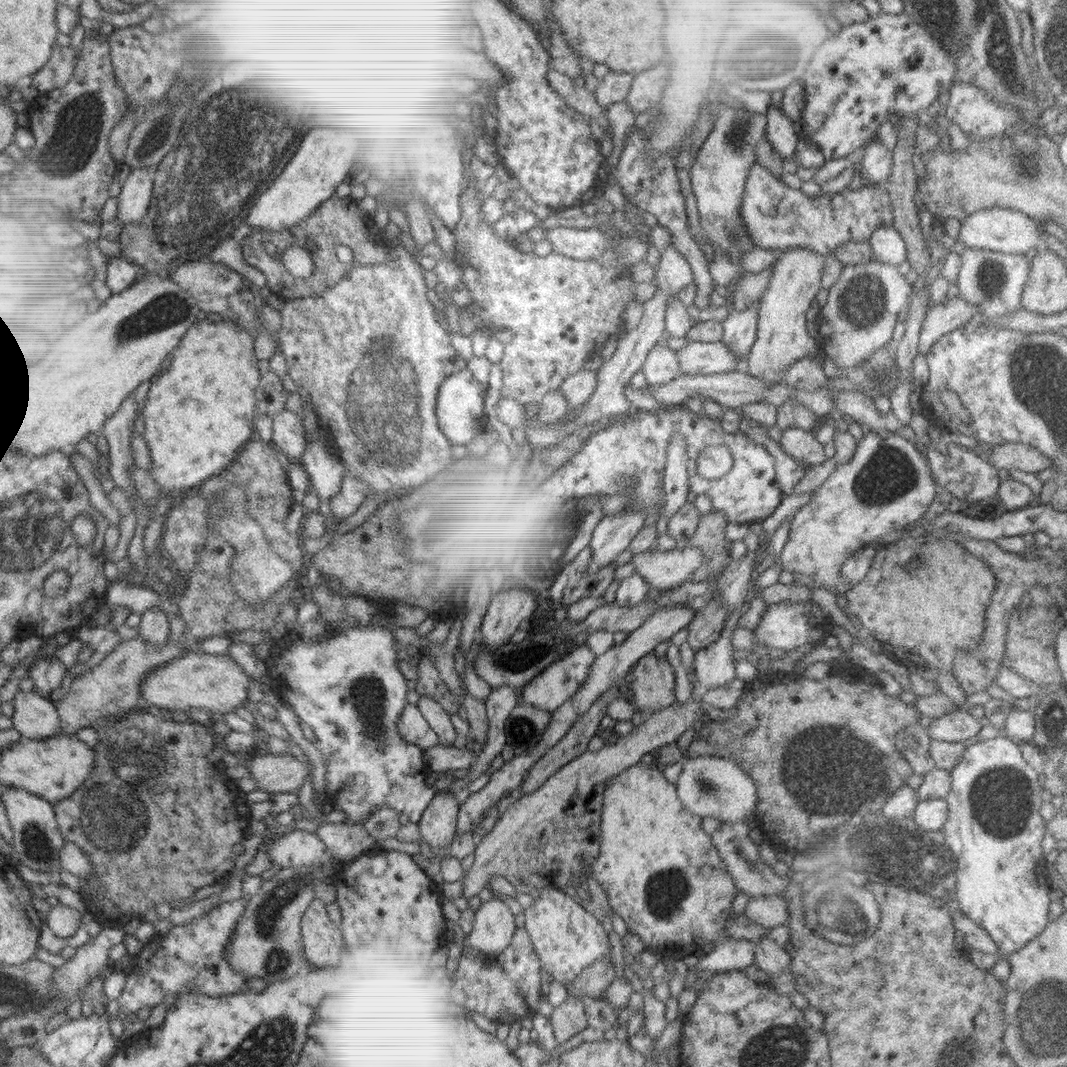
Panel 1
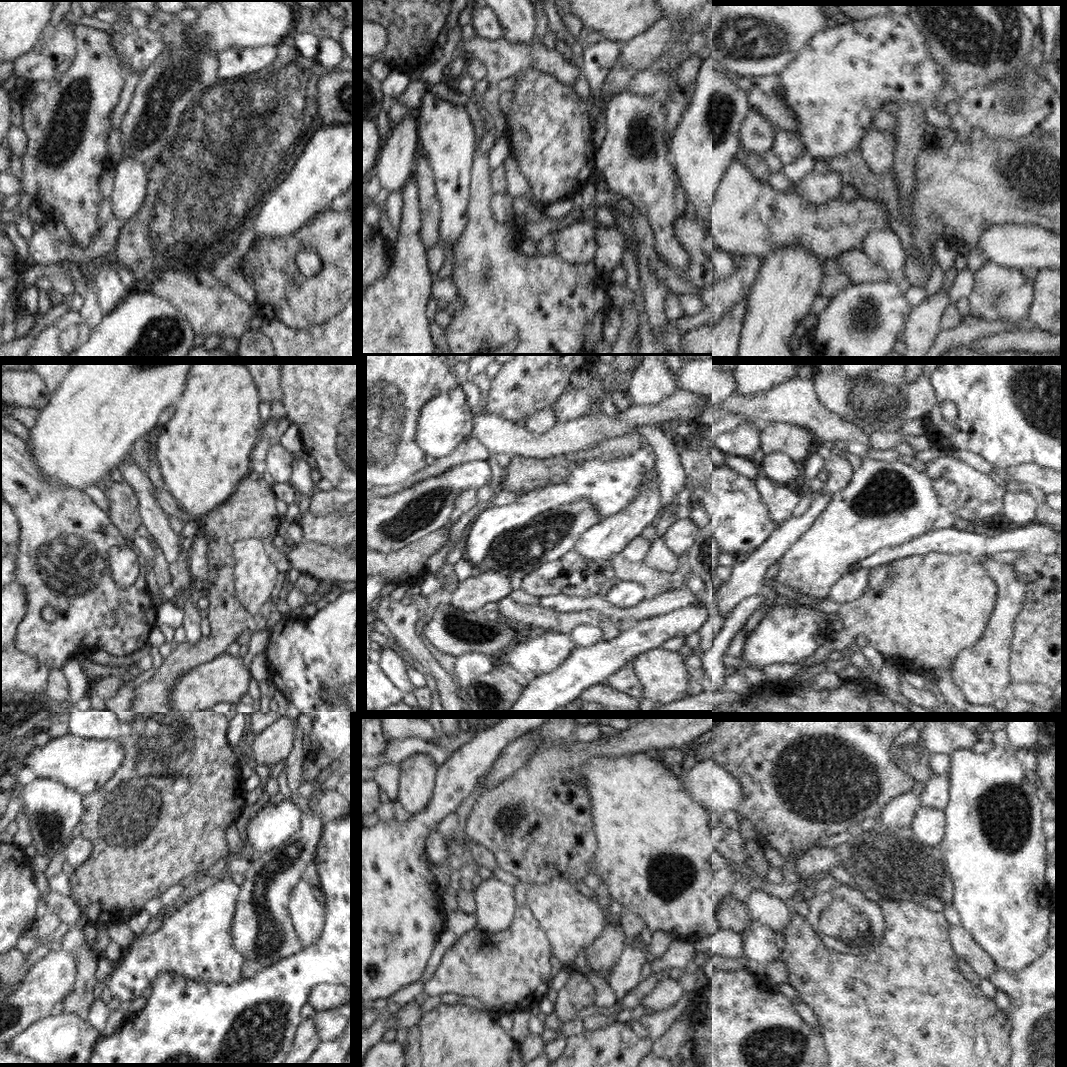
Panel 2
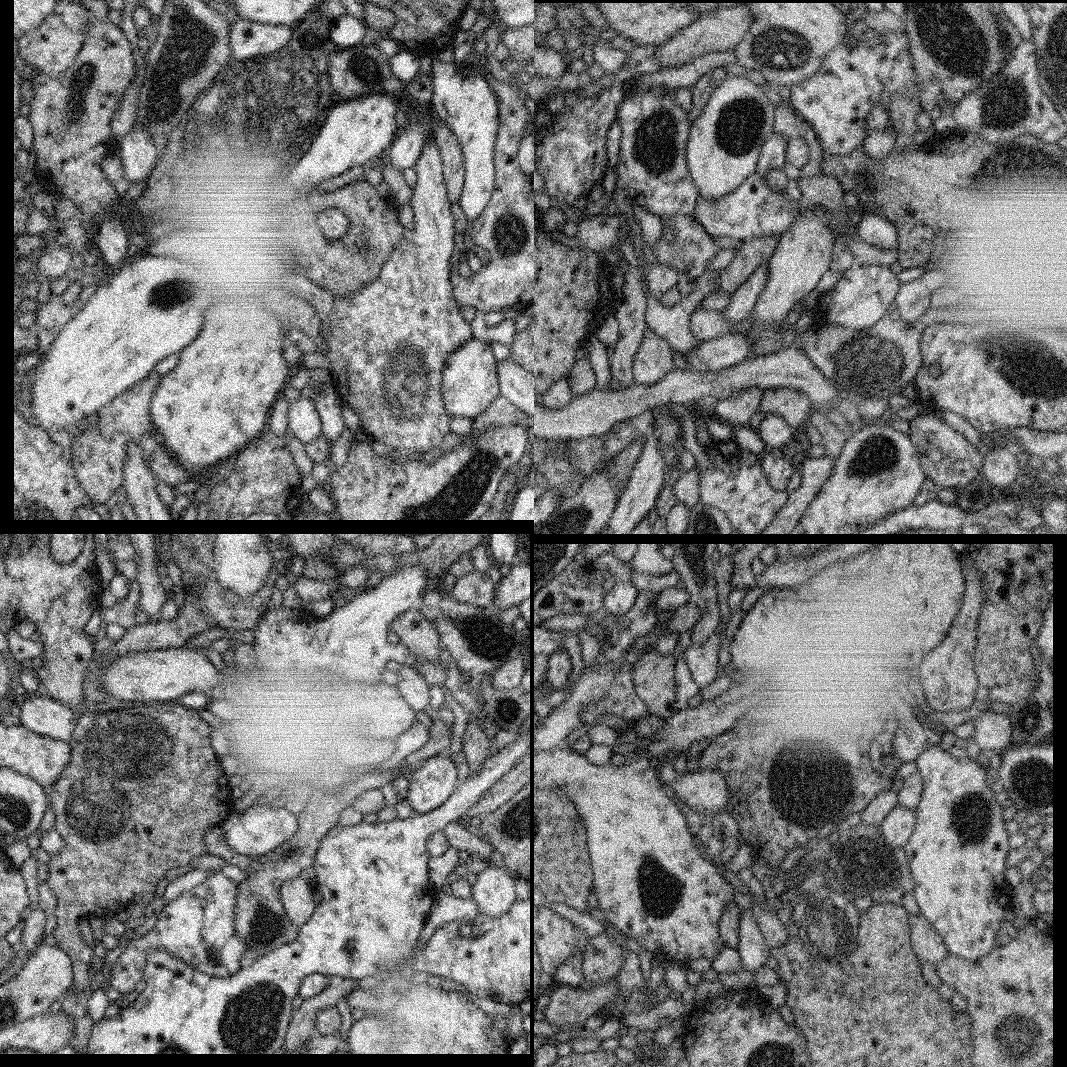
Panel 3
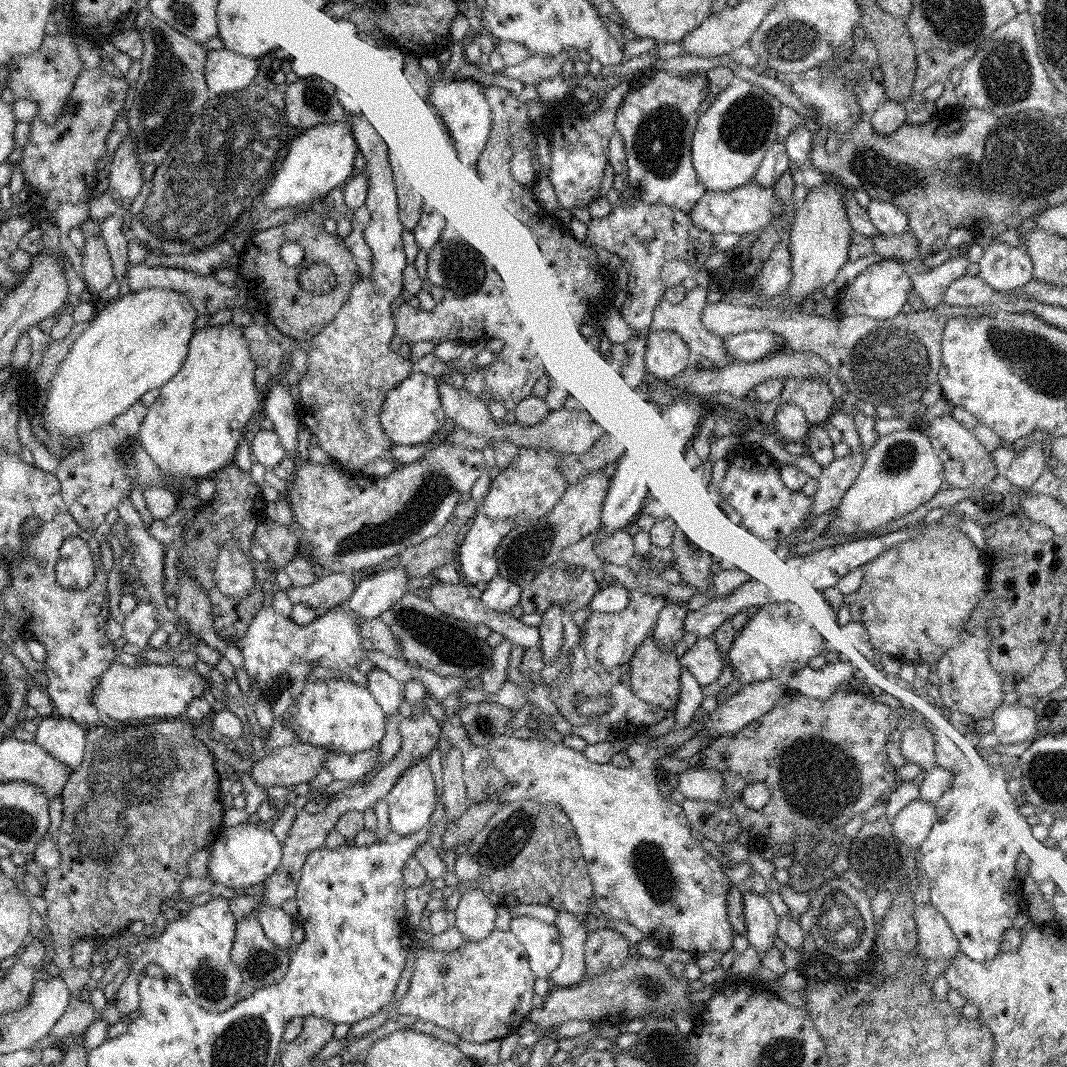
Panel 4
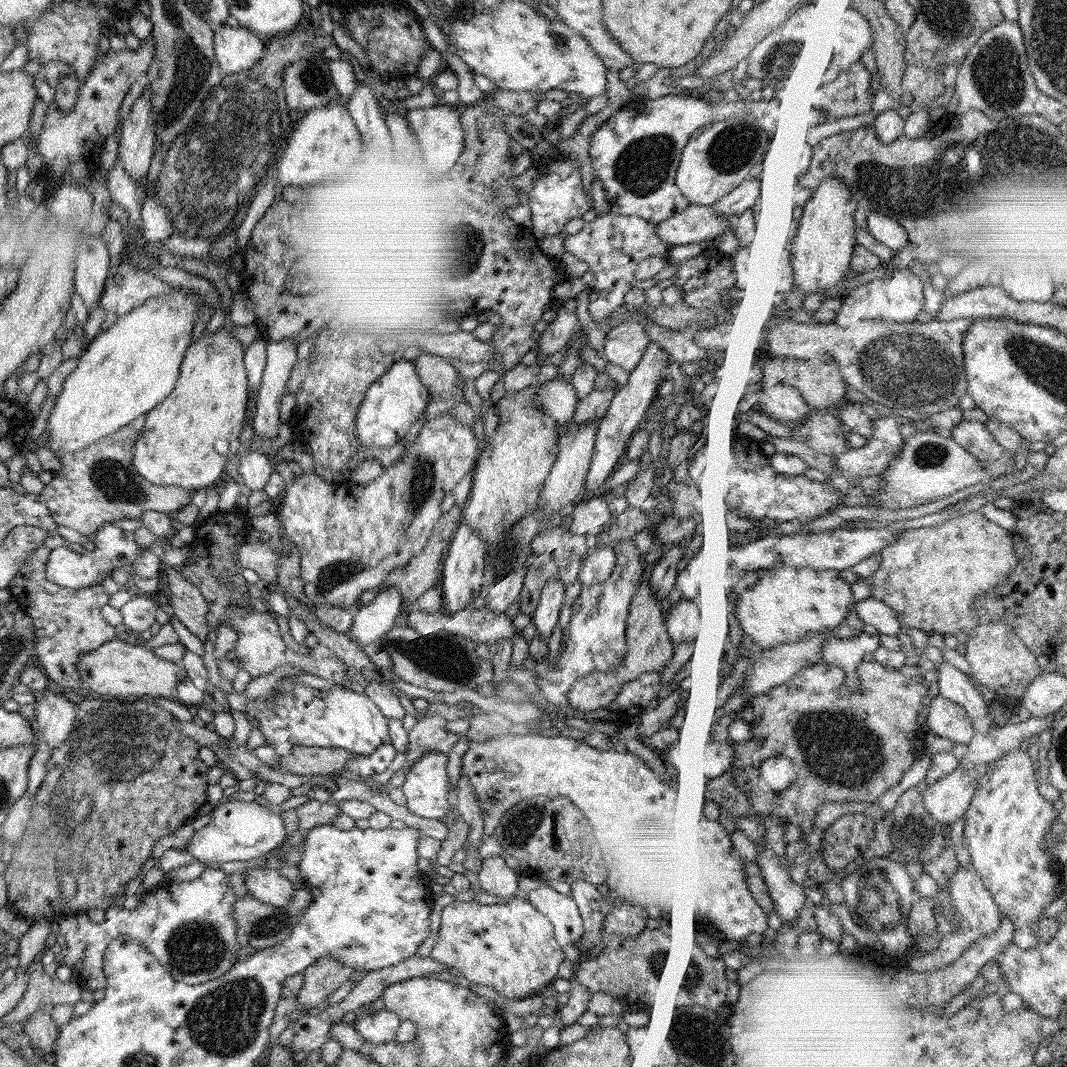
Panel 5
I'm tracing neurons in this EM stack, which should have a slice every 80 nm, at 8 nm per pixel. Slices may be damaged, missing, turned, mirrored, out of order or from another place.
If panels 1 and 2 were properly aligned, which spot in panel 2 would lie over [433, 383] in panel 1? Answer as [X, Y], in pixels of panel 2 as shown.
[426, 404]

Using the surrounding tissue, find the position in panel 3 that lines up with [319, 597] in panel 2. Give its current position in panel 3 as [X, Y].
[338, 596]

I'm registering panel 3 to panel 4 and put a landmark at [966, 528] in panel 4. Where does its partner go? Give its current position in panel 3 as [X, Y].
[949, 517]

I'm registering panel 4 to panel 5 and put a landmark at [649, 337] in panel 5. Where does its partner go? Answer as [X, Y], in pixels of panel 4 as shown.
[689, 344]

